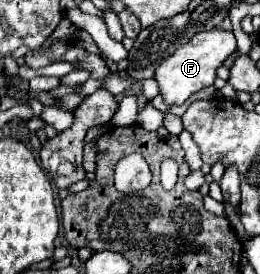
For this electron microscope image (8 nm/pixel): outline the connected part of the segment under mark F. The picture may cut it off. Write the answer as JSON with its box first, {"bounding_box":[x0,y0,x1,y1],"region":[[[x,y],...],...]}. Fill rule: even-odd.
{"bounding_box":[156,29,236,105],"region":[[[212,29],[192,37],[184,47],[180,47],[174,55],[170,55],[158,69],[156,81],[160,85],[160,93],[168,105],[184,103],[194,91],[208,87],[216,79],[216,69],[236,51],[236,37],[232,31],[226,29]]]}

